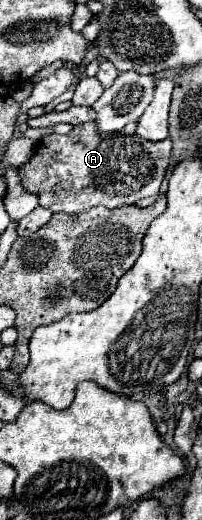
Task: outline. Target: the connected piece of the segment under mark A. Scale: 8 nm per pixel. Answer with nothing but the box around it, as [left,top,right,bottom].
[18,122,170,212]

